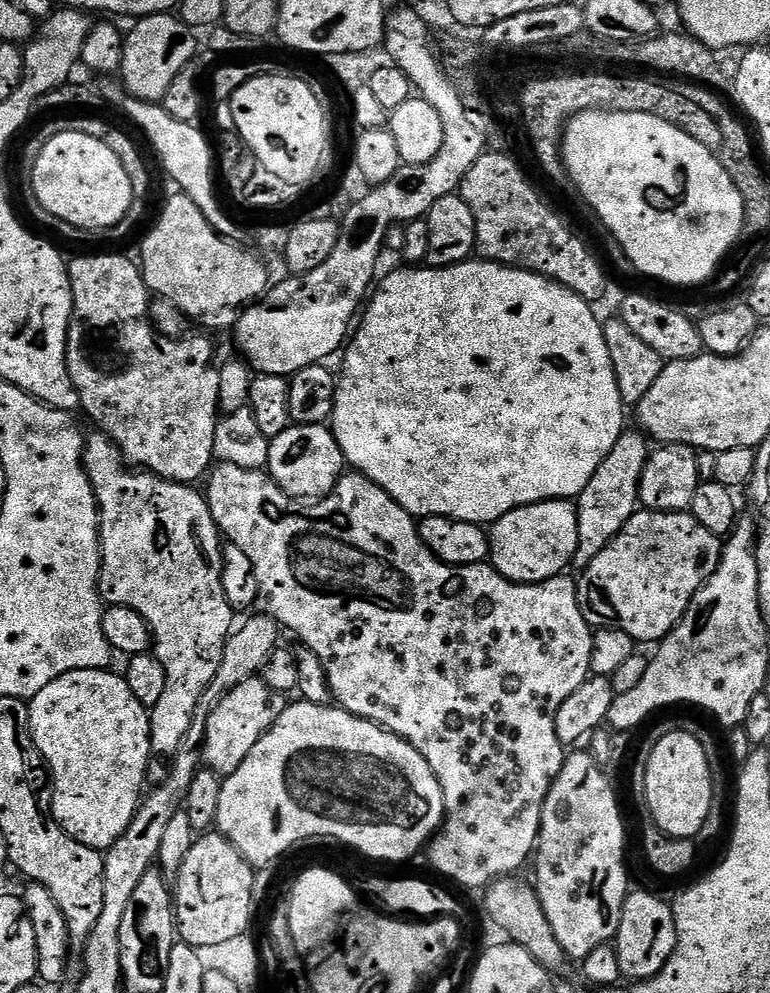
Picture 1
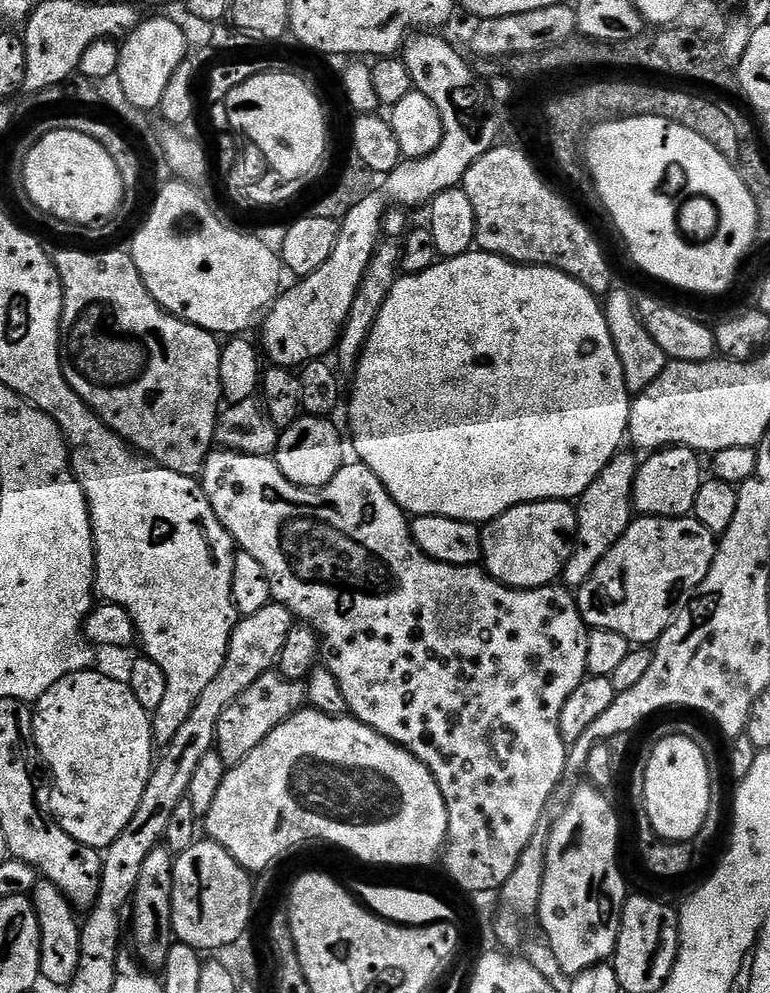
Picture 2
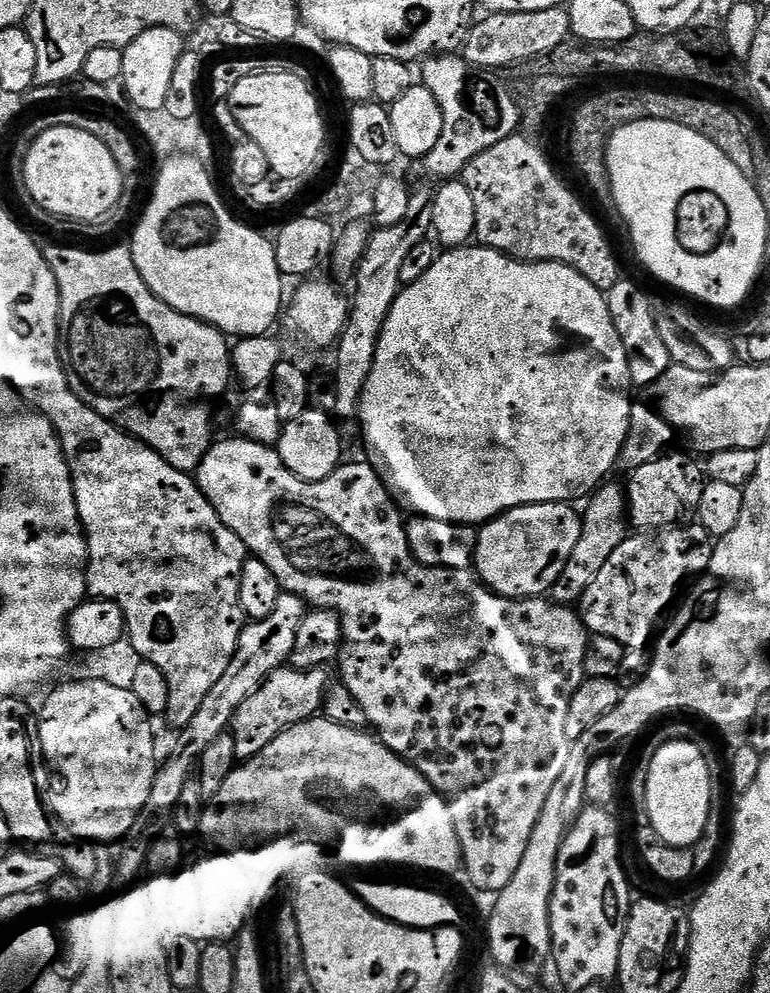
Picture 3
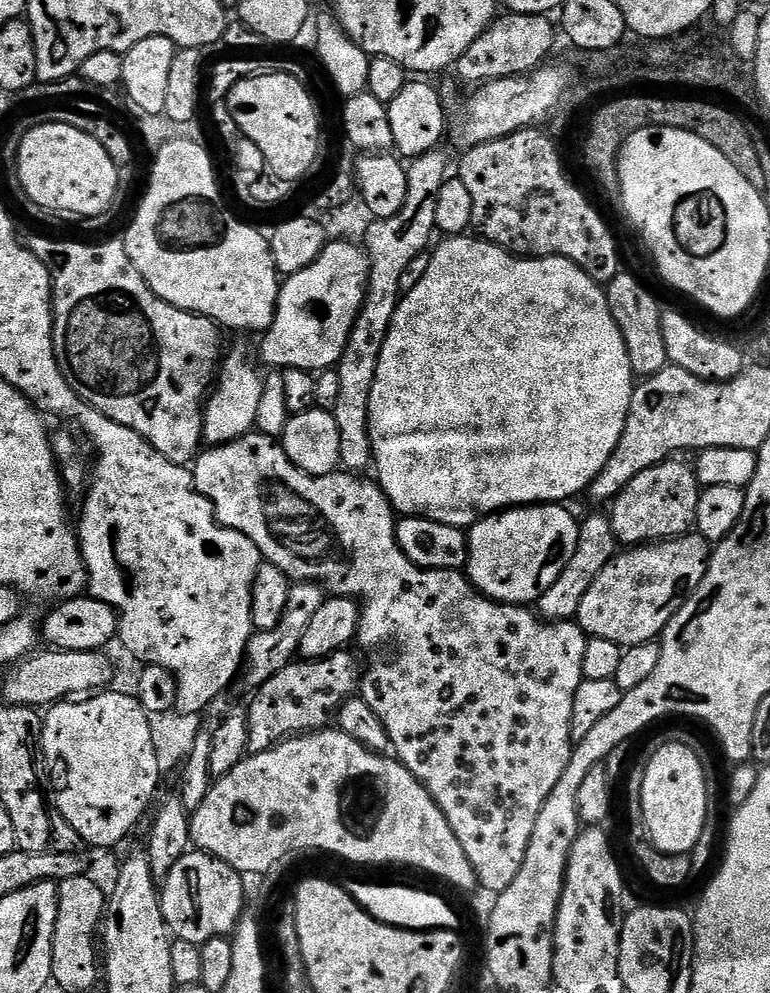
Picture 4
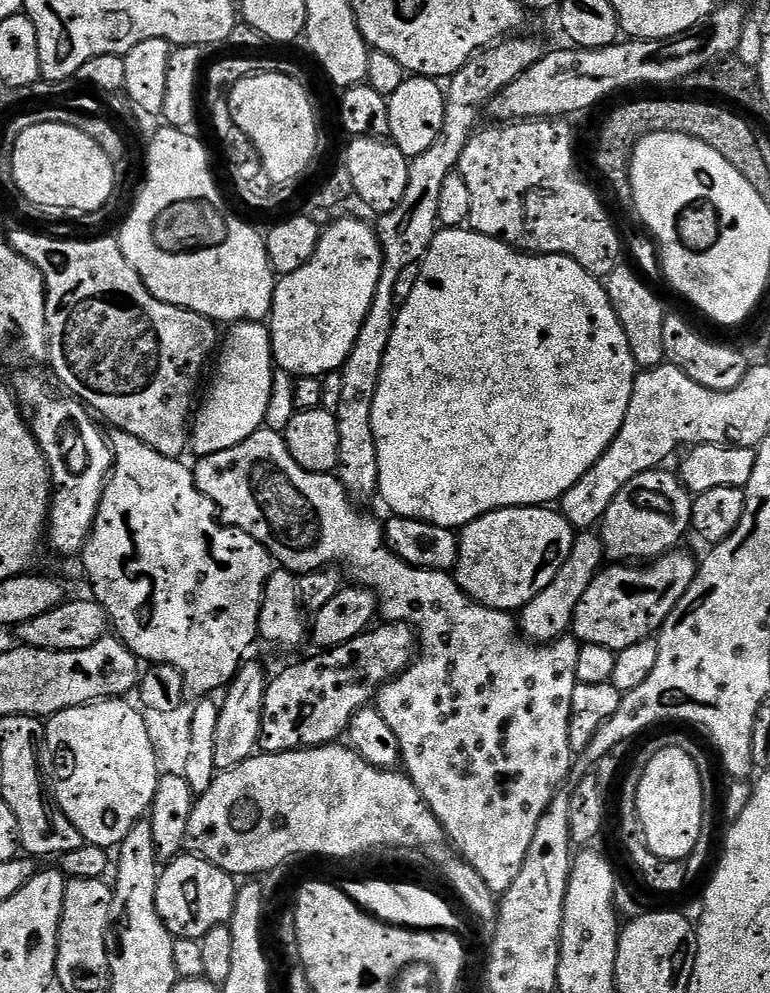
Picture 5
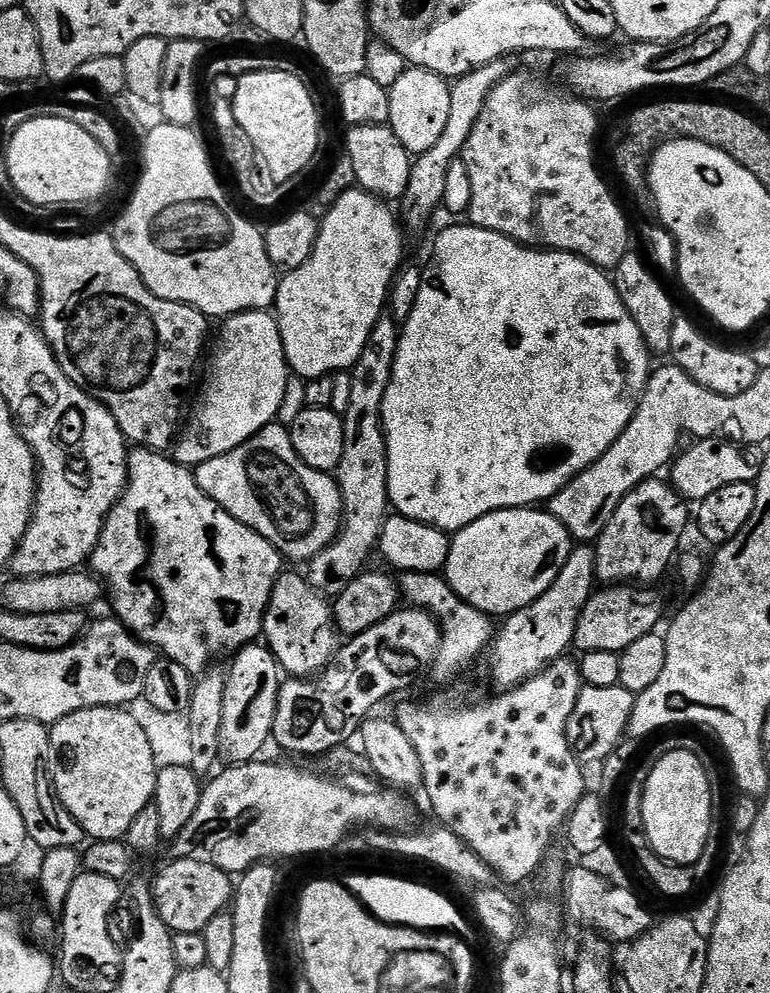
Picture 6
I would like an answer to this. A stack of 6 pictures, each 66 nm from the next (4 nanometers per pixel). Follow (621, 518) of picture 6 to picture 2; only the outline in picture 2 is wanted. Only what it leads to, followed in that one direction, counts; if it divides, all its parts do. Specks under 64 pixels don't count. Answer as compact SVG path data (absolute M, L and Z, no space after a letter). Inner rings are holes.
M669 446L657 450L639 465L632 483L632 507L640 516L686 516L698 498L702 483L700 476L701 457L691 448Z

